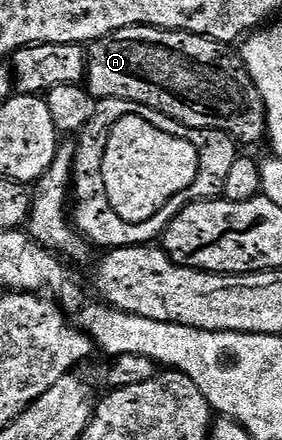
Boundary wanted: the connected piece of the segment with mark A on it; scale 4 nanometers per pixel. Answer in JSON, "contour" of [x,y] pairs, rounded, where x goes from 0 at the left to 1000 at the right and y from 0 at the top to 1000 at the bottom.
{"contour":[[[468,57],[309,105],[305,202],[330,223],[447,225],[603,264],[660,291],[801,300],[826,323],[894,330],[943,311],[936,230],[865,141],[805,100],[684,75]]]}

